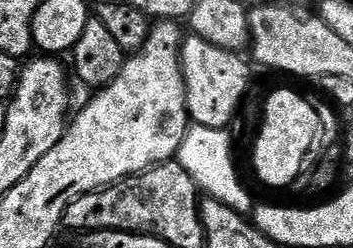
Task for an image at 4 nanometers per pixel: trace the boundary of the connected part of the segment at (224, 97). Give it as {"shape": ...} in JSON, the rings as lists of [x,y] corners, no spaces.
{"shape":[[[192,34],[184,38],[181,49],[181,69],[185,81],[187,114],[192,124],[201,127],[230,128],[231,118],[239,111],[247,86],[251,83],[248,60],[242,54],[226,51]]]}

